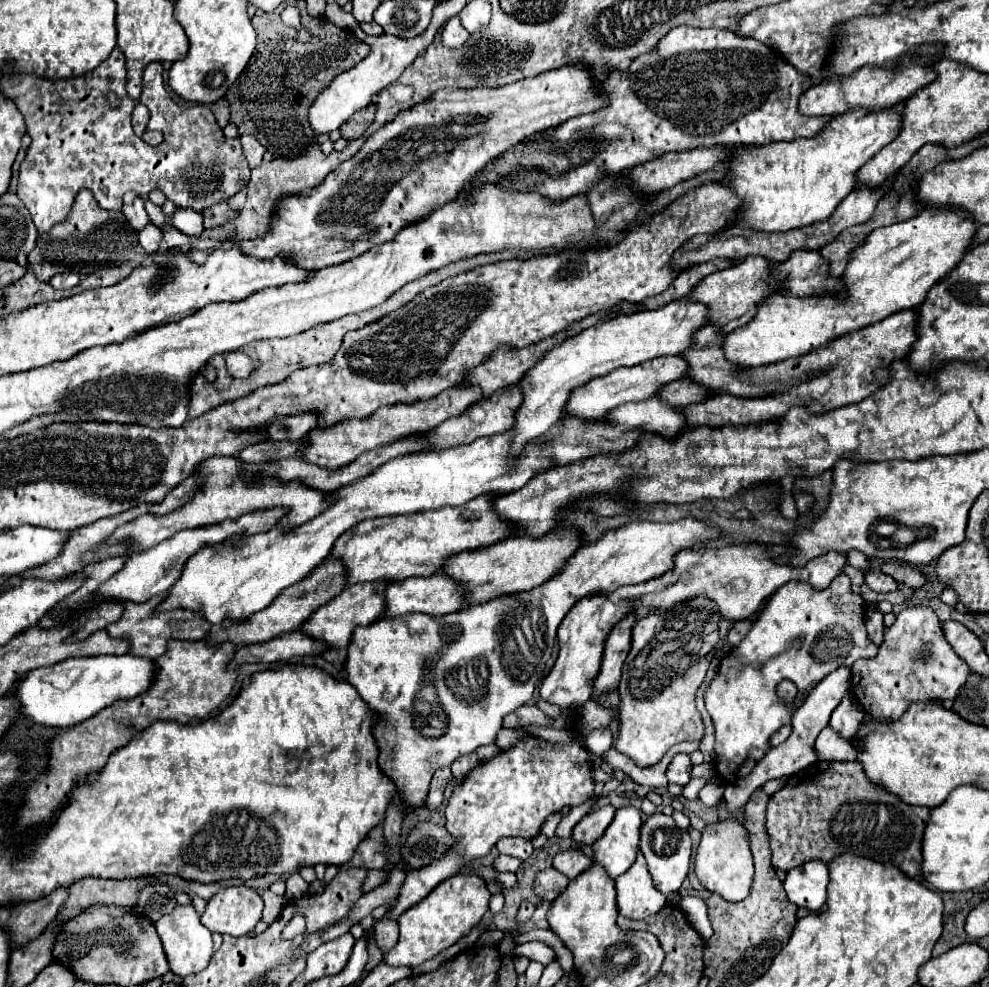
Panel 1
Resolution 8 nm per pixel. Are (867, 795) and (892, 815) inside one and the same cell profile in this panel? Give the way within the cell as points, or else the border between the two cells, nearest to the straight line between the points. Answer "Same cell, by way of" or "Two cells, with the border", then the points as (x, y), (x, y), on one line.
Same cell, by way of (889, 802)

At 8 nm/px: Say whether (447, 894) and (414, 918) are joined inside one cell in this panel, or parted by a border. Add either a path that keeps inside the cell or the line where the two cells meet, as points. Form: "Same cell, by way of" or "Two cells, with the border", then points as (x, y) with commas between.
Same cell, by way of (432, 911)

